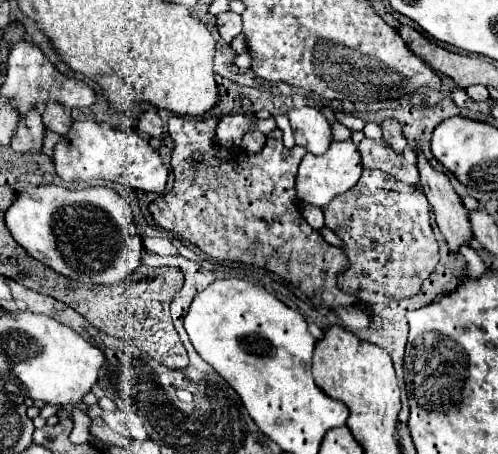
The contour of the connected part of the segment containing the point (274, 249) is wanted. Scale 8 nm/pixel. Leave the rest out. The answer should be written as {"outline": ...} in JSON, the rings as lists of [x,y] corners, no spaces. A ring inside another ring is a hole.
{"outline":[[[170,116],[168,136],[174,142],[172,170],[176,180],[168,194],[160,194],[150,202],[148,210],[154,222],[196,244],[212,258],[254,264],[278,276],[302,276],[304,288],[312,288],[312,302],[318,306],[334,308],[358,302],[344,292],[336,296],[338,286],[334,278],[346,268],[346,256],[302,218],[296,196],[296,172],[306,148],[284,148],[282,132],[276,128],[268,134],[268,142],[258,154],[240,148],[228,150],[216,140],[216,126],[218,116],[206,120],[196,116]],[[194,154],[202,154],[202,160],[194,162]]]}

